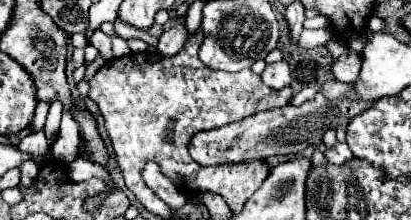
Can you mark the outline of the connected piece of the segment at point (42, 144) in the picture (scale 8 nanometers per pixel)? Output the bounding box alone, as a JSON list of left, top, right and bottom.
[17,129,50,162]

